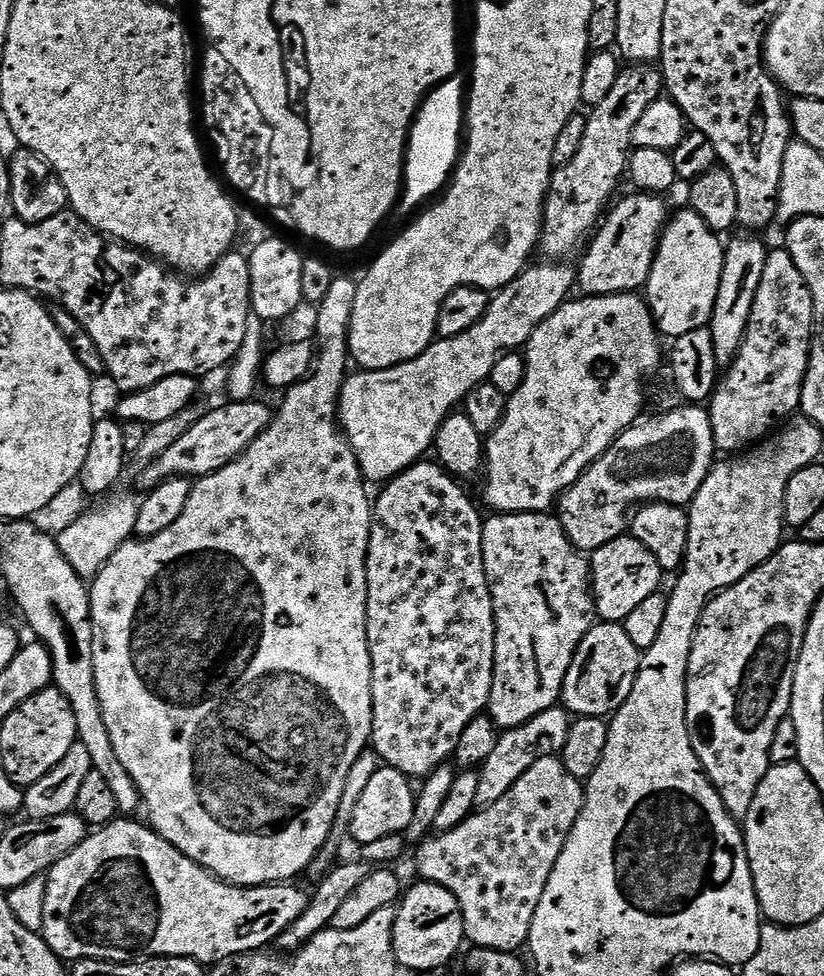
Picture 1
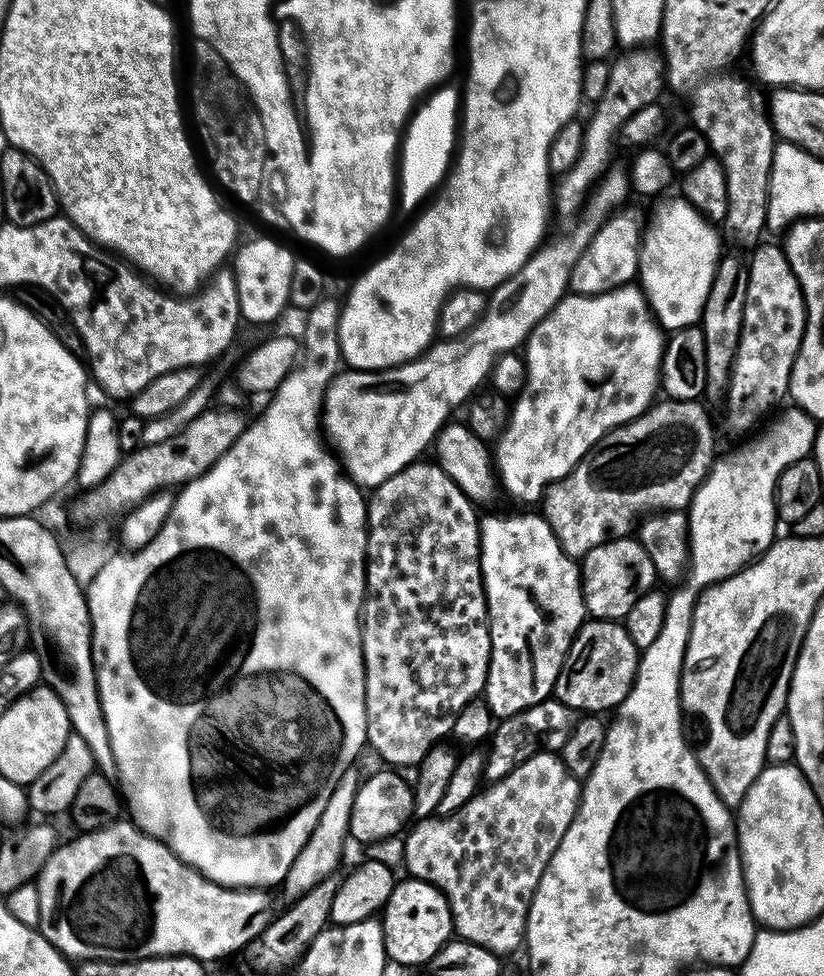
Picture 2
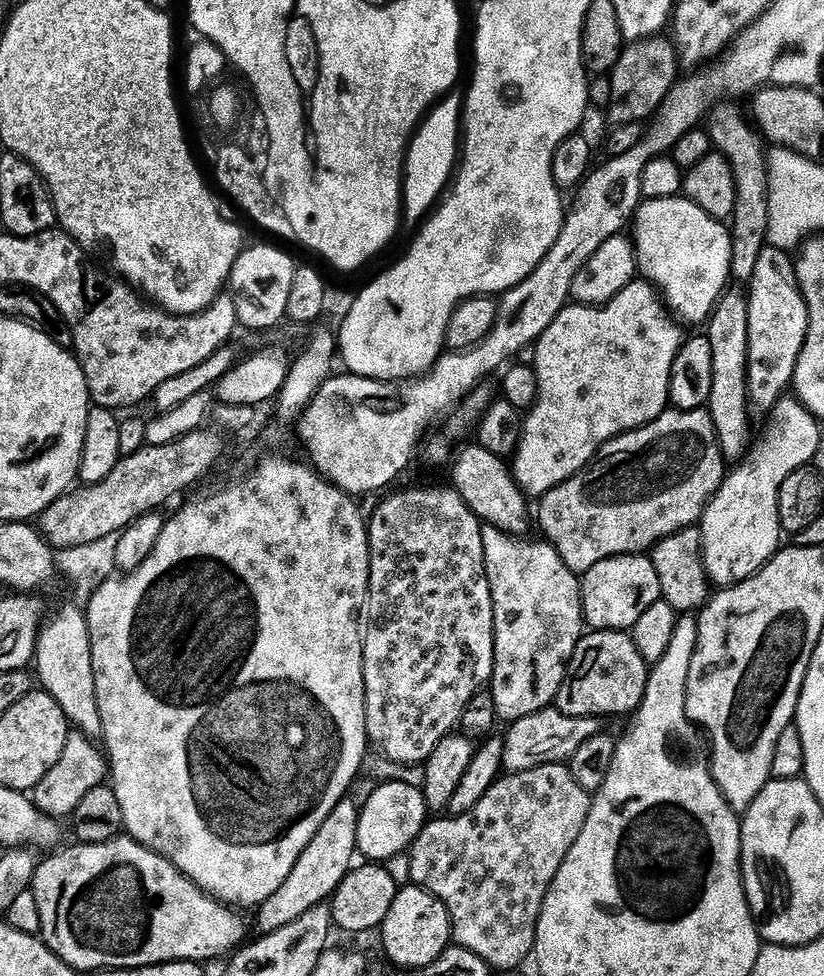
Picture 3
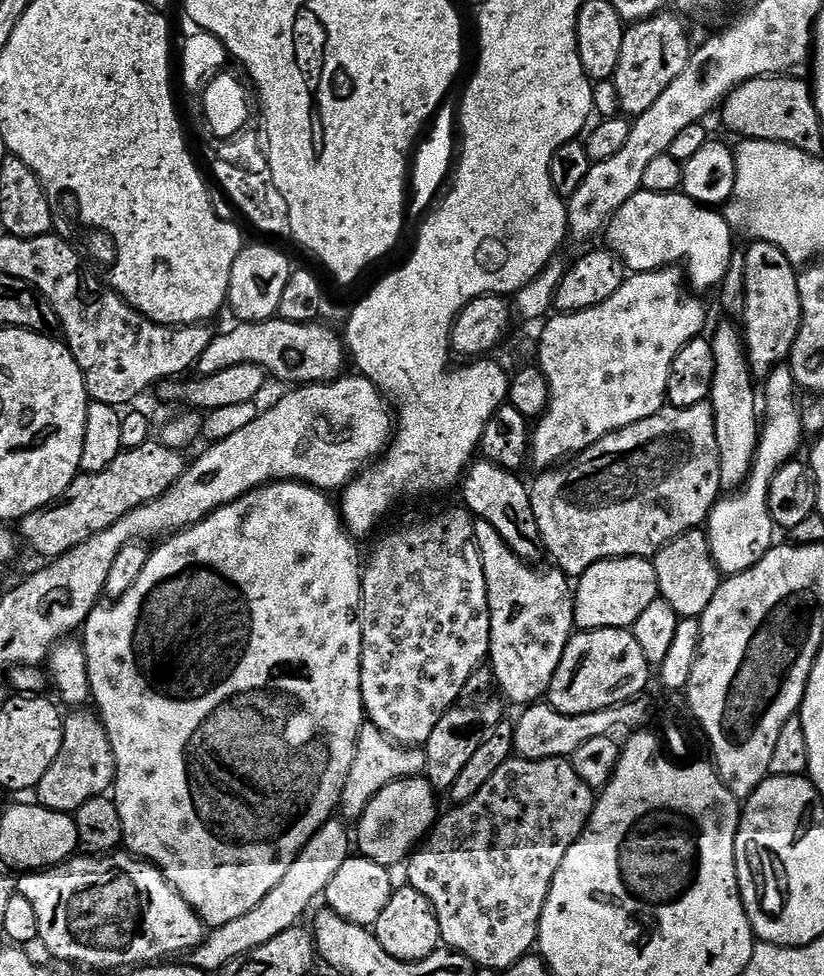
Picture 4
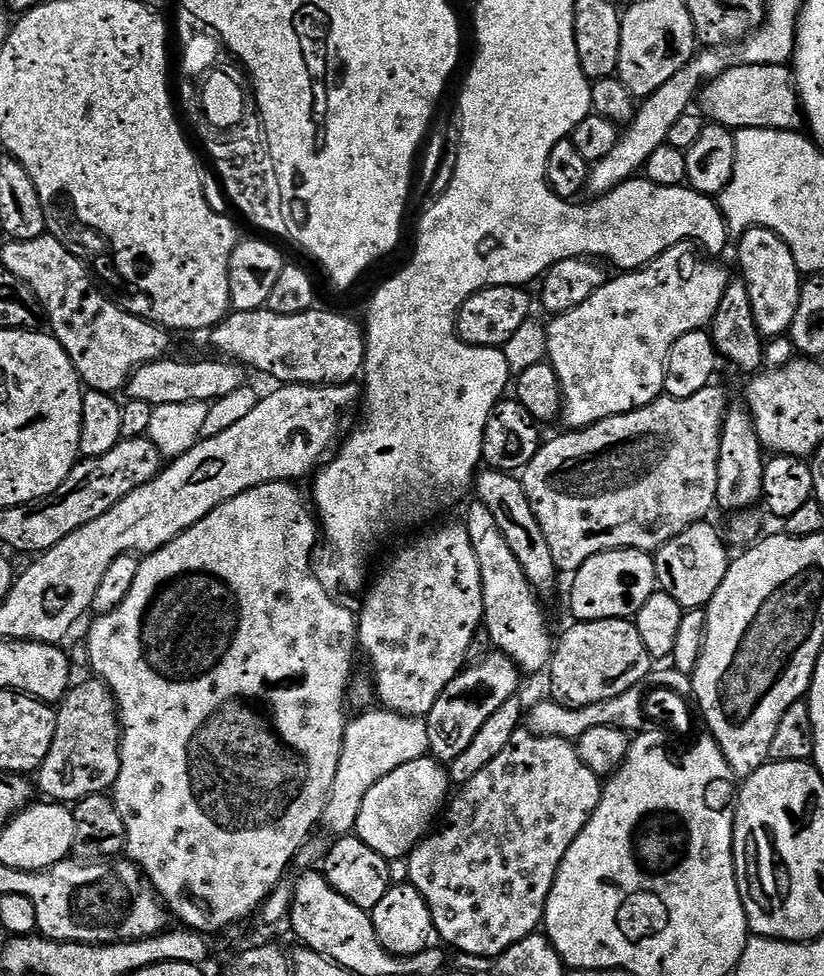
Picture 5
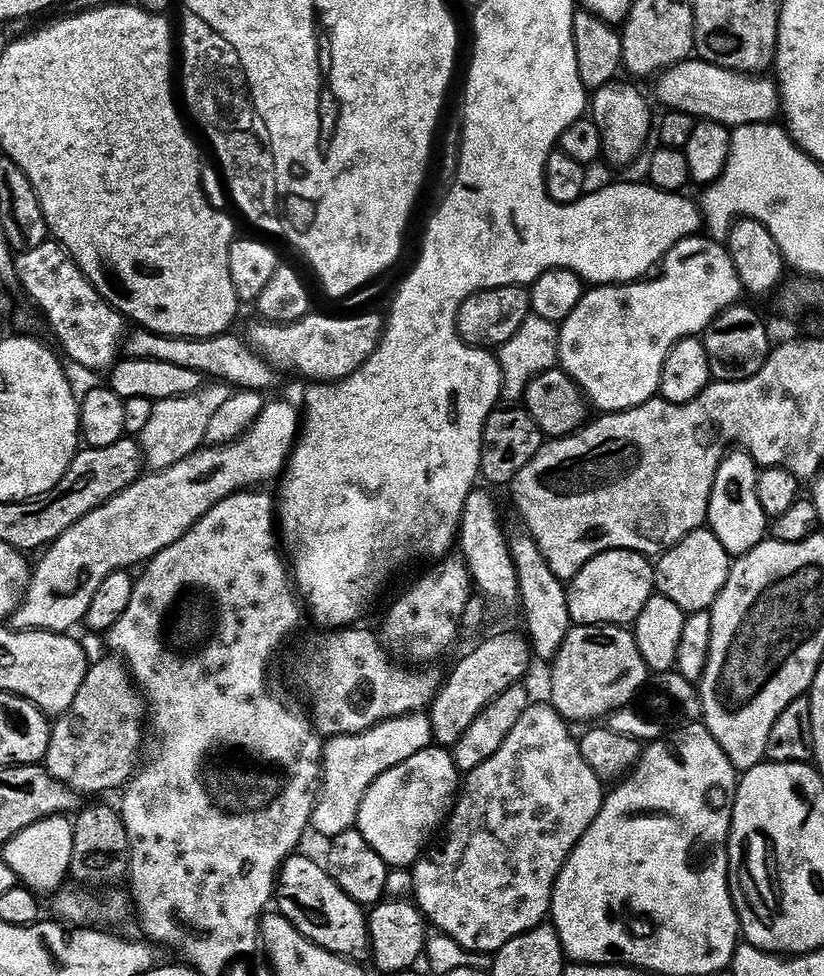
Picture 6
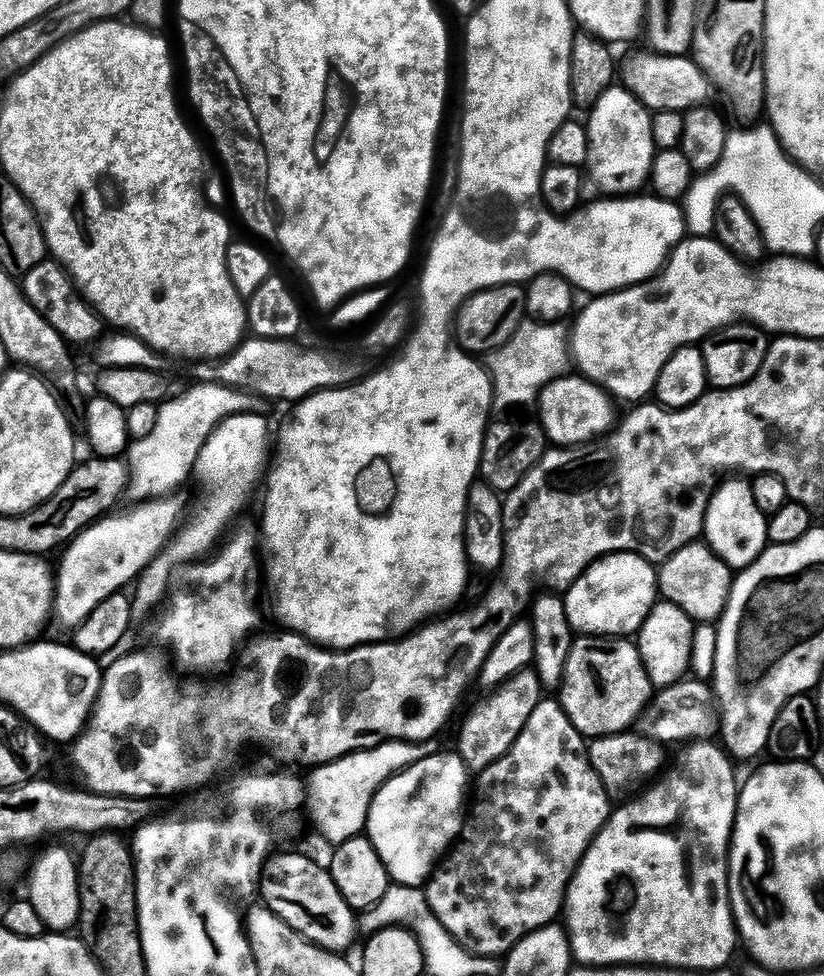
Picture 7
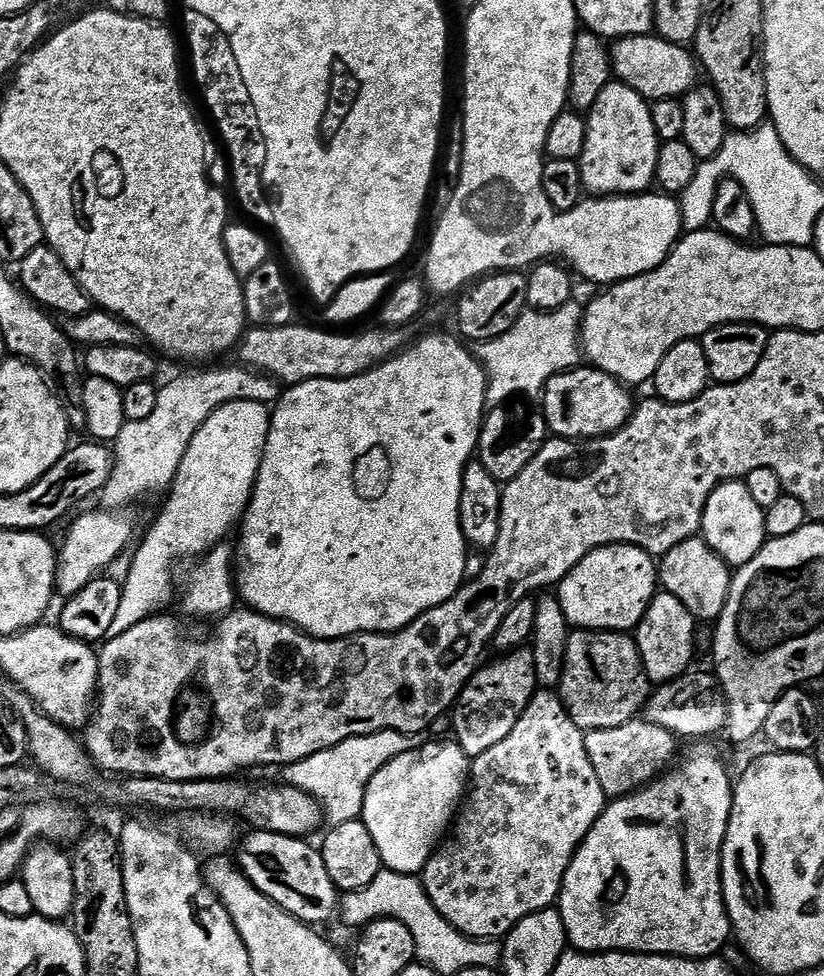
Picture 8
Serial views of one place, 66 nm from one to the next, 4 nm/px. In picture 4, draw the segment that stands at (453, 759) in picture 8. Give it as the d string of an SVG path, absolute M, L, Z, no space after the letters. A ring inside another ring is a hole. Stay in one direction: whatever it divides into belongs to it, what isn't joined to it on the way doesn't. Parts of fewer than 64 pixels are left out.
M424 778L398 779L386 785L369 802L358 821L360 827L359 855L385 866L403 865L414 849L427 837L438 819L437 793Z

